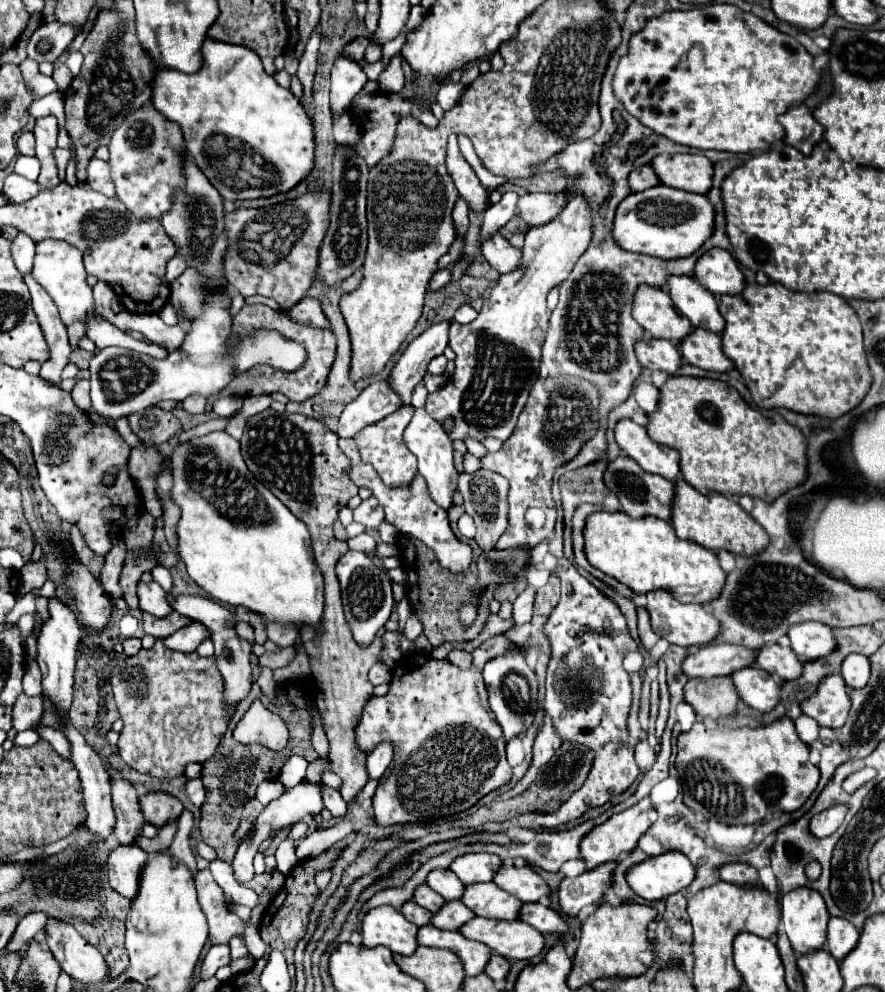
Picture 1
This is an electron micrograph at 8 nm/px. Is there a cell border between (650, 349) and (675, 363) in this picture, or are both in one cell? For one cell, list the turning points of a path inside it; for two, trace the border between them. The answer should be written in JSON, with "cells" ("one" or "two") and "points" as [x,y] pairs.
{"cells":"one","points":[[658,360]]}

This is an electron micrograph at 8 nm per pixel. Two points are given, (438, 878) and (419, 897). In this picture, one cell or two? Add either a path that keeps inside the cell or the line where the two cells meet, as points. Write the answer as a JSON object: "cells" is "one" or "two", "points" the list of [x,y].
{"cells":"two","points":[[426,884],[429,885],[429,887],[431,887],[433,891],[436,891],[439,895],[441,895],[443,899],[446,900]]}

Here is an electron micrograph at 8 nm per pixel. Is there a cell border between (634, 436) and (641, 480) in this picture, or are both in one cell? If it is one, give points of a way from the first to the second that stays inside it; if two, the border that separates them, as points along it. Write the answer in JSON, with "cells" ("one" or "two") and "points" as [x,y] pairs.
{"cells":"two","points":[[622,454],[634,459],[645,471],[662,475],[670,482],[674,482]]}

